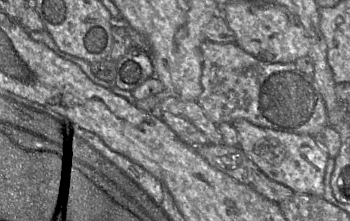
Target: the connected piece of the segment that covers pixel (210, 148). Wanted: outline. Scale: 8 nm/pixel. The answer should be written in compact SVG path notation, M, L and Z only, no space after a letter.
M206 144L195 147L215 169L236 181L250 186L257 193L279 204L294 192L284 184L269 179L241 150L239 146Z

